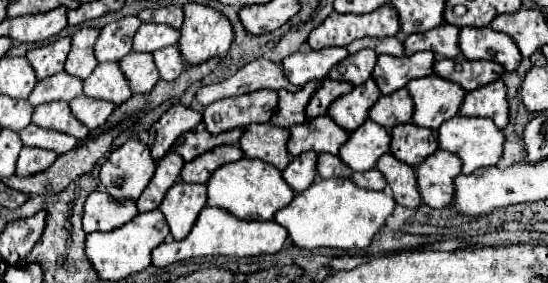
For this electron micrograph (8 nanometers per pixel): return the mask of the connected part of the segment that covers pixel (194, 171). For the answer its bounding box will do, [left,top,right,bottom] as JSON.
[180,145,244,183]

